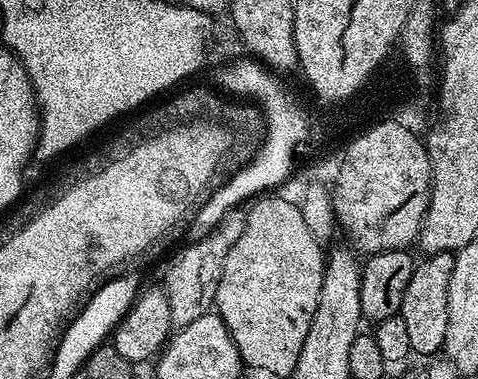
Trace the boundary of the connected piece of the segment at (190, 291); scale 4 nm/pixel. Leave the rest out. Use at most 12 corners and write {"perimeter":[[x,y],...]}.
{"perimeter":[[227,212],[169,262],[162,291],[177,329],[213,311],[226,254],[244,229]]}

